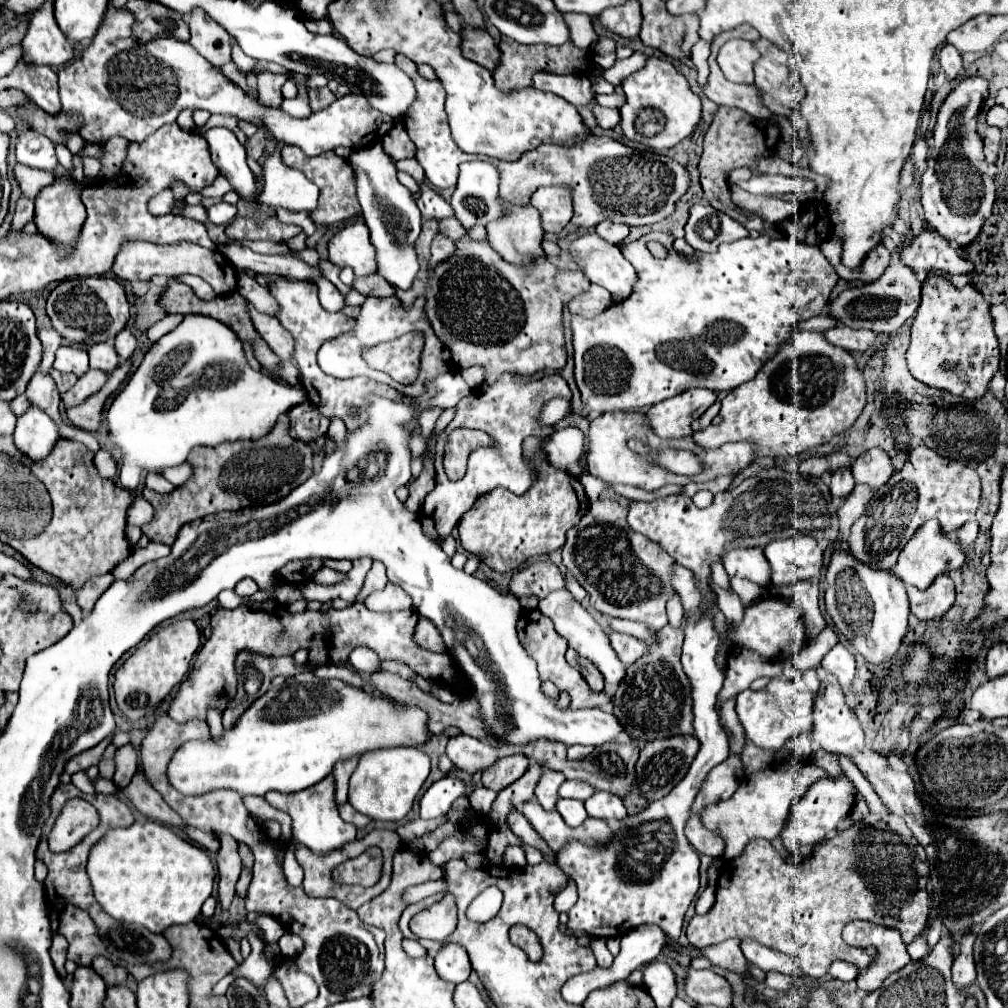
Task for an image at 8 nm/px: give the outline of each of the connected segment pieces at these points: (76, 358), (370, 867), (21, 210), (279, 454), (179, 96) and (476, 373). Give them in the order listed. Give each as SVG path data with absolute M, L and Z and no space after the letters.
M59 347L53 369L61 371L61 373L73 373L77 377L85 375L85 371L89 369L87 351L79 349L79 347Z
M369 847L353 861L345 861L333 869L333 879L337 883L353 883L353 885L371 885L377 881L377 867L381 867L381 851L377 847Z
M21 197L19 203L17 203L17 209L15 209L15 215L13 215L11 231L19 231L19 229L23 229L23 227L33 219L33 211L35 211L33 201Z
M281 415L273 431L257 441L233 441L217 447L195 447L187 463L193 467L191 477L175 487L175 491L161 495L143 489L143 497L155 507L155 517L143 533L157 543L173 545L181 525L219 511L241 511L255 505L271 505L287 497L295 487L313 475L313 451L307 443L289 435L289 417Z
M113 9L83 55L57 71L63 111L77 111L83 115L85 125L79 135L87 143L103 145L115 135L141 143L161 125L175 121L183 109L205 109L209 113L233 115L253 125L261 125L273 139L285 145L295 145L309 157L335 147L361 149L369 143L383 141L391 131L392 118L385 115L383 119L381 111L373 109L363 95L353 93L339 97L327 109L311 113L305 119L291 117L281 107L267 107L231 83L189 43L173 37L149 43L135 41L131 37L133 23L131 13L125 9Z
M469 367L469 369L461 369L461 375L471 389L479 387L483 383L483 369L481 367Z

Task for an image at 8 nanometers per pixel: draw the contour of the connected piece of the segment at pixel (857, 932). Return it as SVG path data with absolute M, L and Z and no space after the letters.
M853 921L843 929L843 941L847 945L875 945L879 955L877 961L857 977L857 985L859 989L871 993L877 987L881 987L881 983L895 971L899 971L901 967L905 967L911 957L905 949L905 943L901 941L899 931L883 927L883 925L875 925L875 923L867 923L867 921Z

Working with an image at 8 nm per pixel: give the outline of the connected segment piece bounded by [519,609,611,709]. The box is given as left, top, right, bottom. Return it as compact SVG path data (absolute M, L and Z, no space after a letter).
M533 609L531 613L529 611L523 611L521 615L521 623L519 623L519 639L521 639L521 645L523 649L529 651L529 655L533 659L537 659L537 665L539 665L539 675L541 679L549 679L553 681L559 691L567 691L569 693L569 707L571 709L587 709L587 707L603 707L607 703L611 703L611 697L605 693L605 691L591 691L591 687L585 683L583 675L571 667L567 661L565 661L565 651L567 651L567 639L561 637L555 627L553 627L553 621L543 615L539 609Z

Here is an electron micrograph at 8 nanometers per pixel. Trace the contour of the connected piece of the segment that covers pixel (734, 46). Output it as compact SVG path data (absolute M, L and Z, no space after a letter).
M731 41L719 51L719 67L733 83L753 83L753 65L759 59L759 51L749 41Z

